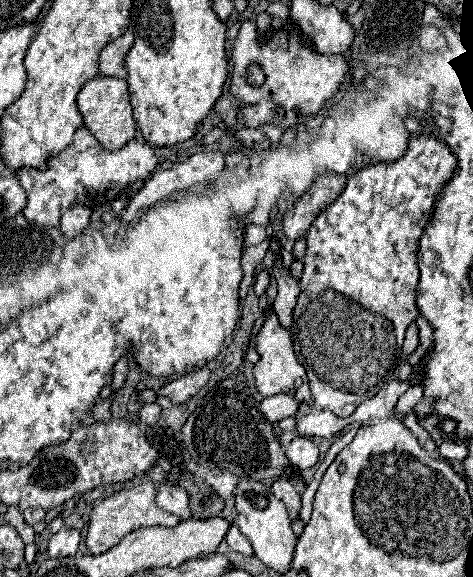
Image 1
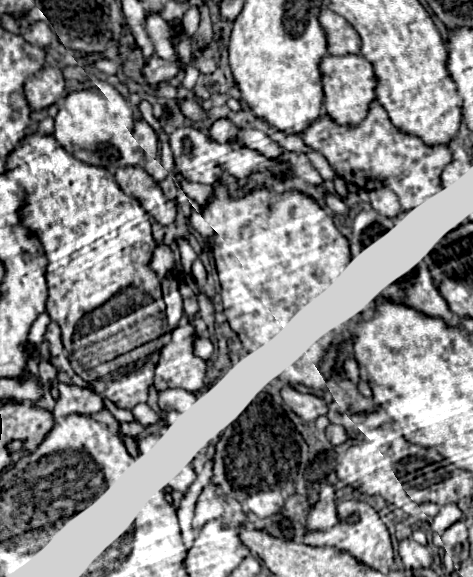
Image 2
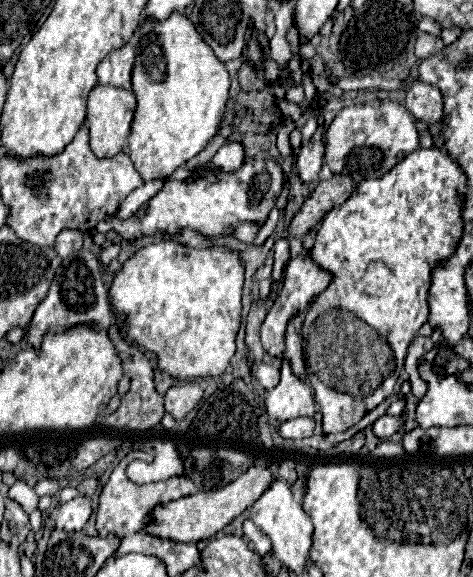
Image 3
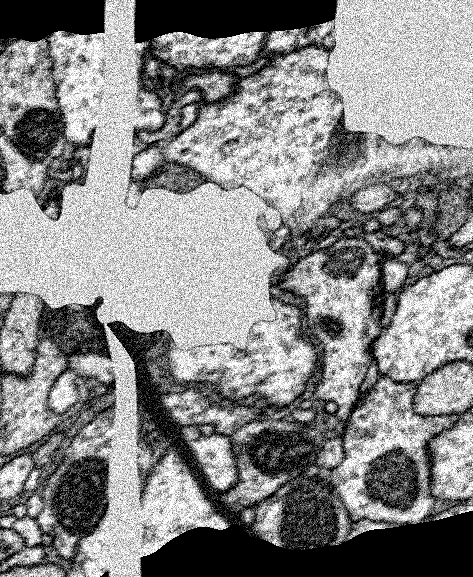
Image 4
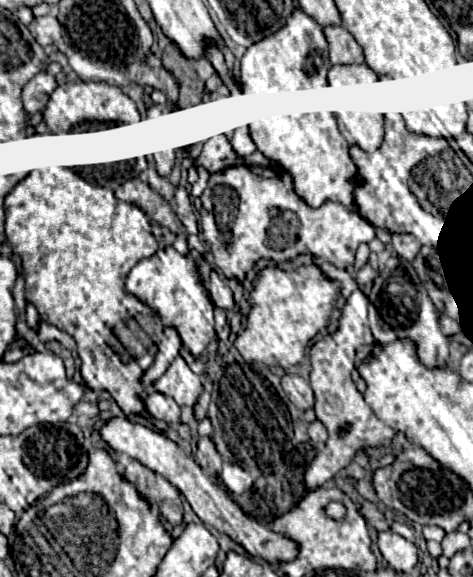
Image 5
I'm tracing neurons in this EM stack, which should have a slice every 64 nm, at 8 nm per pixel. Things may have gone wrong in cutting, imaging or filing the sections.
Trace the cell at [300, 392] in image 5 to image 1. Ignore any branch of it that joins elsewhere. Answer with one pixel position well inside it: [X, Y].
[181, 391]

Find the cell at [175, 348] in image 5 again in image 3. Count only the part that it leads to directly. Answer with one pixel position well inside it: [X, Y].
[292, 336]

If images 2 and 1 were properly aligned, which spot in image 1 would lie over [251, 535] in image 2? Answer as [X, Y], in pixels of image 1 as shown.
[238, 511]

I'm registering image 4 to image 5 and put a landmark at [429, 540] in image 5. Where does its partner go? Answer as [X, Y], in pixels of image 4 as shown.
[26, 506]

